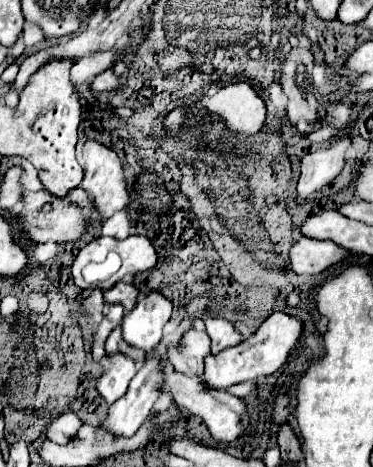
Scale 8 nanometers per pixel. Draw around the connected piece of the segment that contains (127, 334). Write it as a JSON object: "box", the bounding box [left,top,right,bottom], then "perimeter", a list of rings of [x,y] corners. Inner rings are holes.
{"box":[124,291,172,353],"perimeter":[[[158,291],[142,297],[132,311],[124,315],[124,341],[150,353],[162,339],[162,329],[172,315],[172,303]]]}

